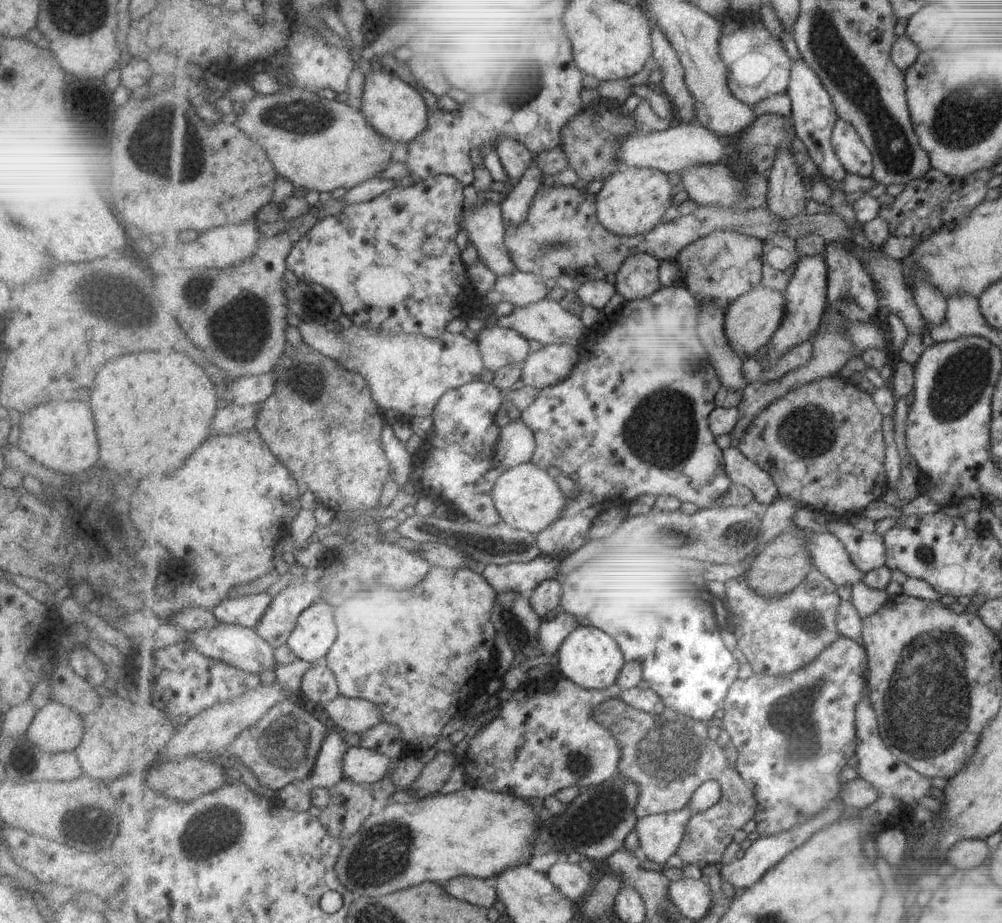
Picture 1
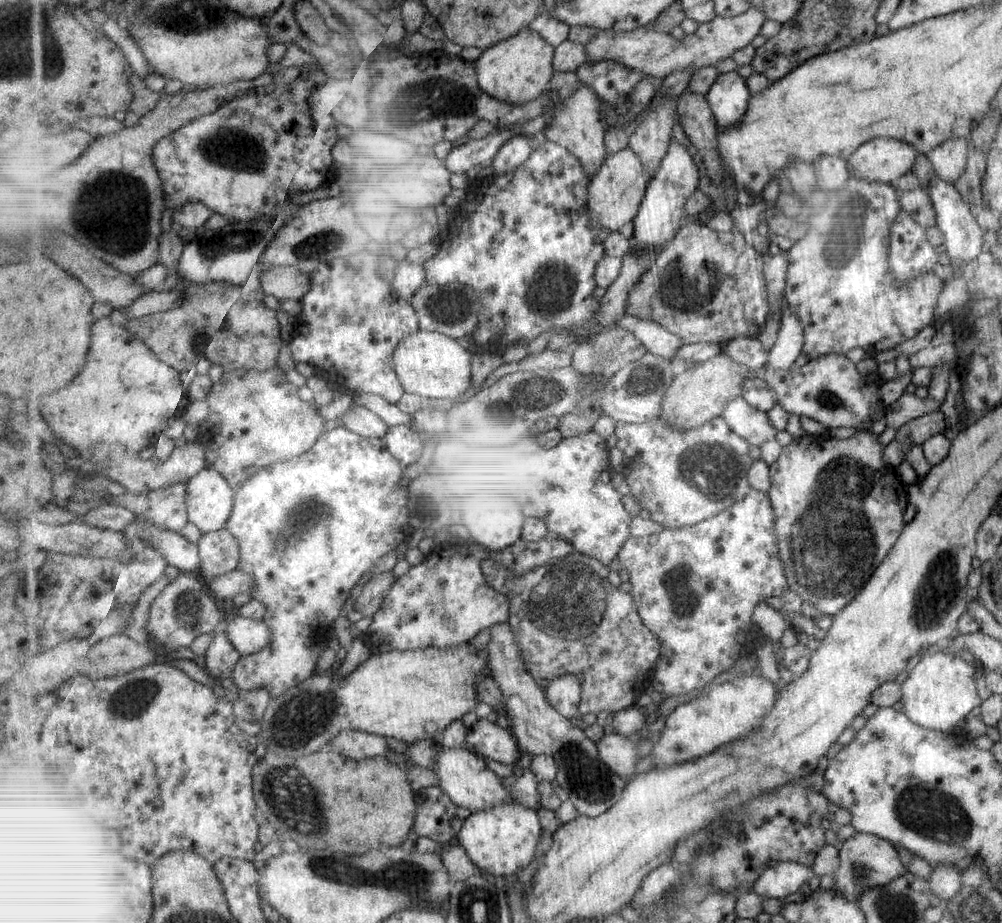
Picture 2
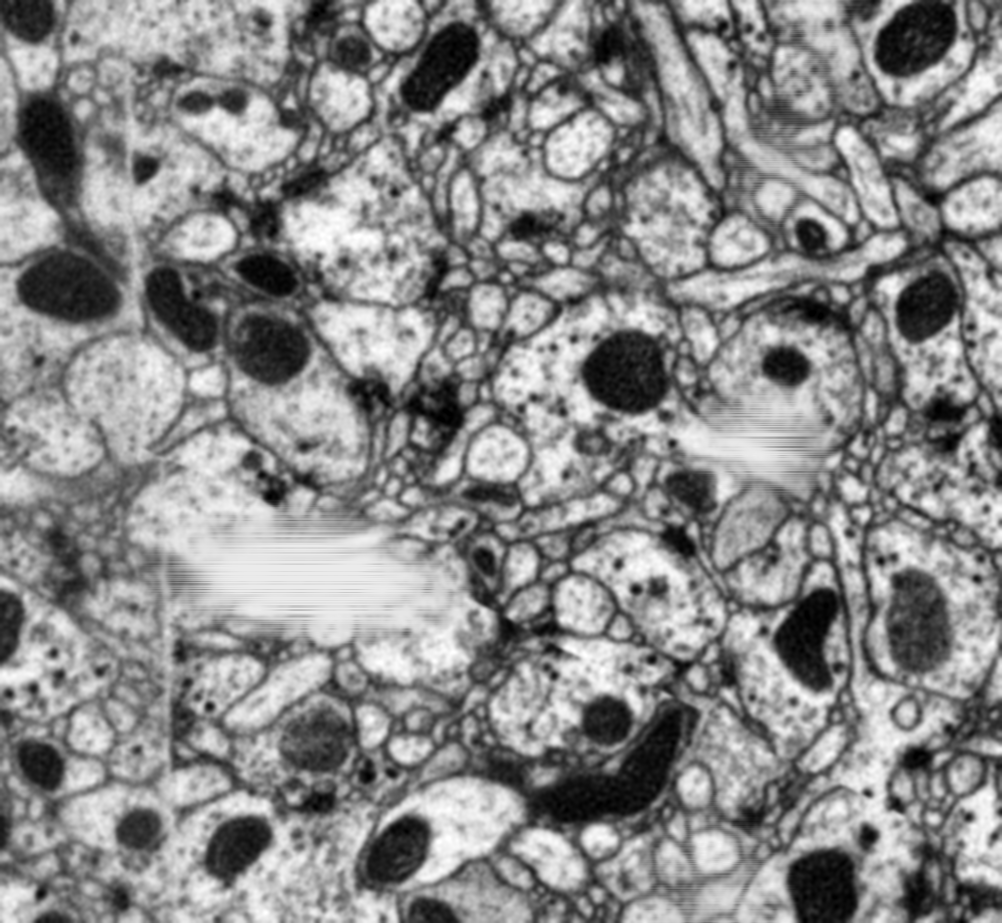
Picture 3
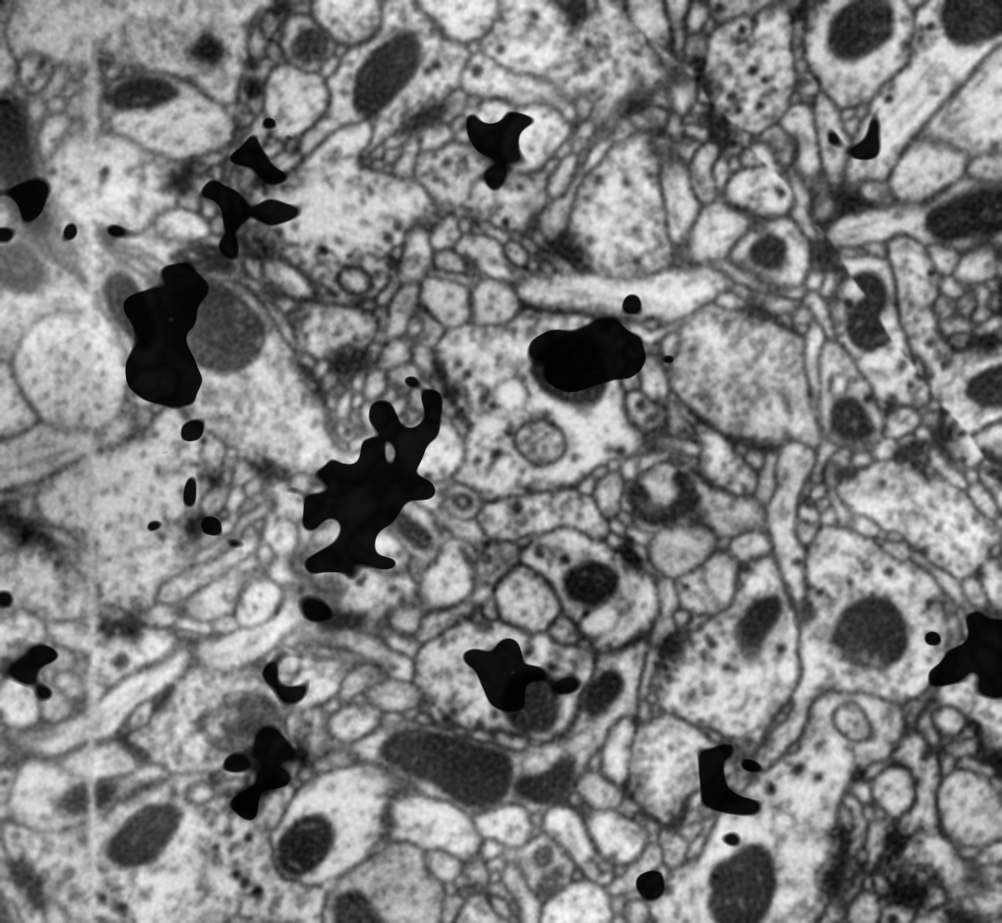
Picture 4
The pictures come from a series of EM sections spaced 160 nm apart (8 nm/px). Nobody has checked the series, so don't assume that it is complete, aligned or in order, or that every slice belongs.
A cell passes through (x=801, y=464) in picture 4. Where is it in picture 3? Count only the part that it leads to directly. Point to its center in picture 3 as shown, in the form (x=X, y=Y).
(x=853, y=876)

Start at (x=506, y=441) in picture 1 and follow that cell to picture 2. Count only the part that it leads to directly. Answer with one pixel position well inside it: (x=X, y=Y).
(x=409, y=278)

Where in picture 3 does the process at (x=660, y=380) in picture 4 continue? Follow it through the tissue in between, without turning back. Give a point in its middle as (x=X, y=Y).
(x=701, y=330)

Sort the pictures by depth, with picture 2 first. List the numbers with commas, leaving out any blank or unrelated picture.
2, 1, 3, 4

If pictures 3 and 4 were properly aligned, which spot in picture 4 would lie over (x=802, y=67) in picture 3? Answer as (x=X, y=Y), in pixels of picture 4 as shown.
(x=747, y=53)

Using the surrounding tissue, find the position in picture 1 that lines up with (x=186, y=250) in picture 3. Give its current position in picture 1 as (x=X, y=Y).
(x=223, y=264)

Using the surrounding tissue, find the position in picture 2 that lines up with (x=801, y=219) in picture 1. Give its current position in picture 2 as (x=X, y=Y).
(x=675, y=70)

